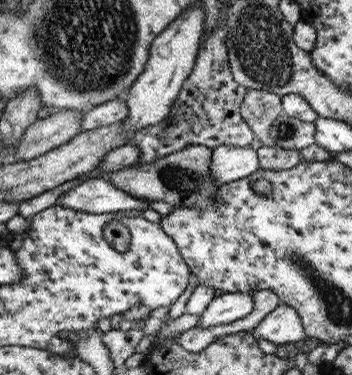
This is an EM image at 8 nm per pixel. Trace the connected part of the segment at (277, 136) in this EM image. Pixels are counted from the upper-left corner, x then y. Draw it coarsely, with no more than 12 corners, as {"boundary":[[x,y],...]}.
{"boundary":[[282,113],[270,137],[301,150],[315,143],[315,125]]}

